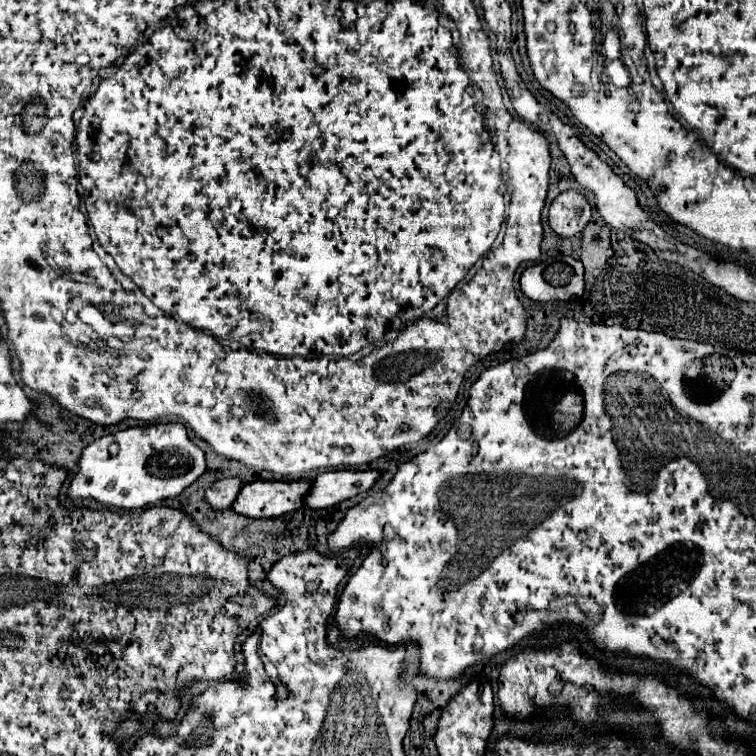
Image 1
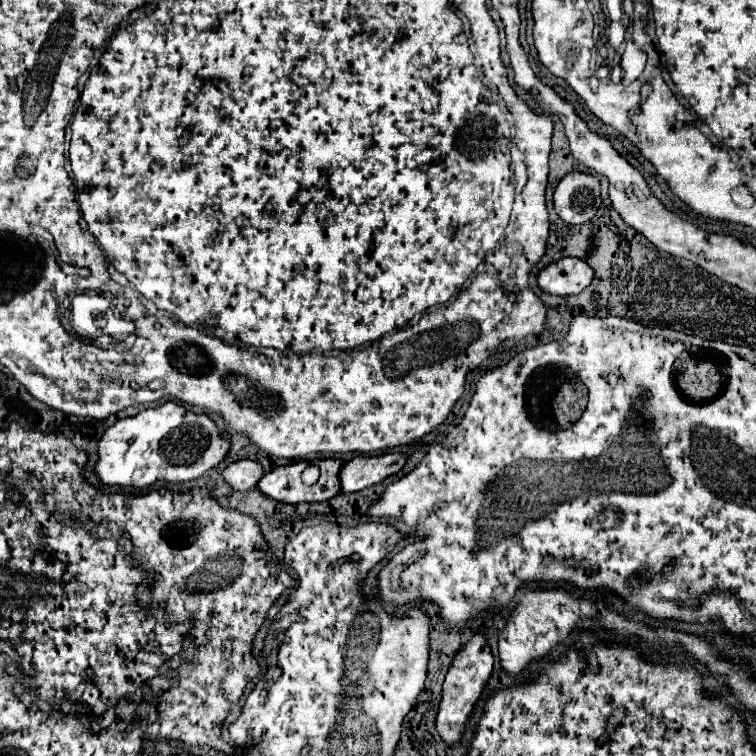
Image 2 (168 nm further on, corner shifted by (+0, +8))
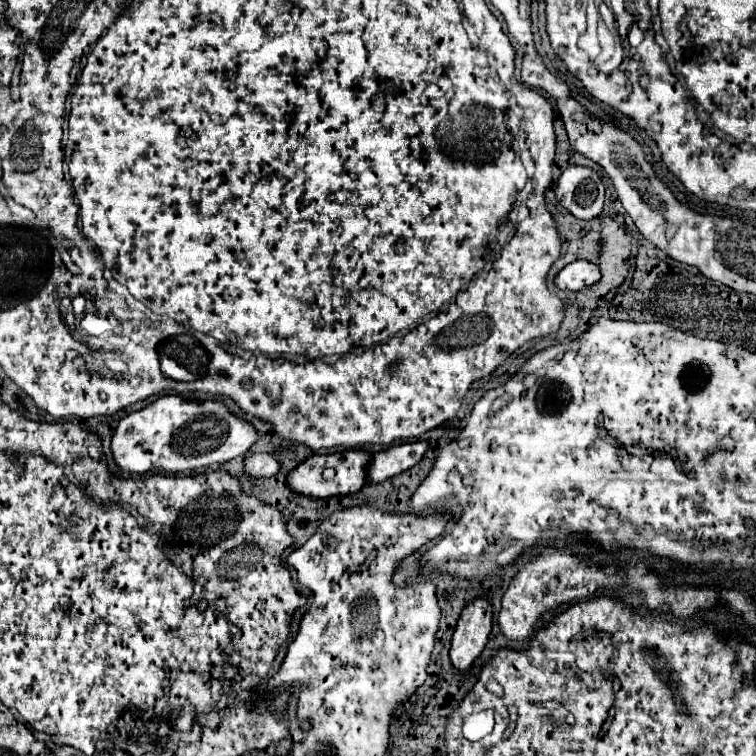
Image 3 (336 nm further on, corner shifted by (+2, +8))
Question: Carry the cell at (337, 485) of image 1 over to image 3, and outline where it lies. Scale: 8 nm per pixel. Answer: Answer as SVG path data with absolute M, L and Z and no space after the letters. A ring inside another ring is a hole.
M404 443L394 445L386 451L378 451L372 455L368 467L366 467L366 481L368 483L382 483L394 475L400 475L402 471L414 467L422 455L426 453L428 443Z

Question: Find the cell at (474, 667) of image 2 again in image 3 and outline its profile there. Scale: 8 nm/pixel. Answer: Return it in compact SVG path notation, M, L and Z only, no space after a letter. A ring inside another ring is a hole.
M474 599L462 611L462 617L456 625L452 647L450 647L450 661L454 669L468 671L474 661L480 657L488 643L492 627L492 607L486 599Z

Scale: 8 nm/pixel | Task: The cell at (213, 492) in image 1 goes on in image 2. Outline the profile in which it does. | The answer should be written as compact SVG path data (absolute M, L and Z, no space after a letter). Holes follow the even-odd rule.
M250 459L230 463L224 469L224 477L234 487L234 491L250 491L250 489L254 489L256 483L262 479L262 475L264 475L262 465L258 461L250 461Z

